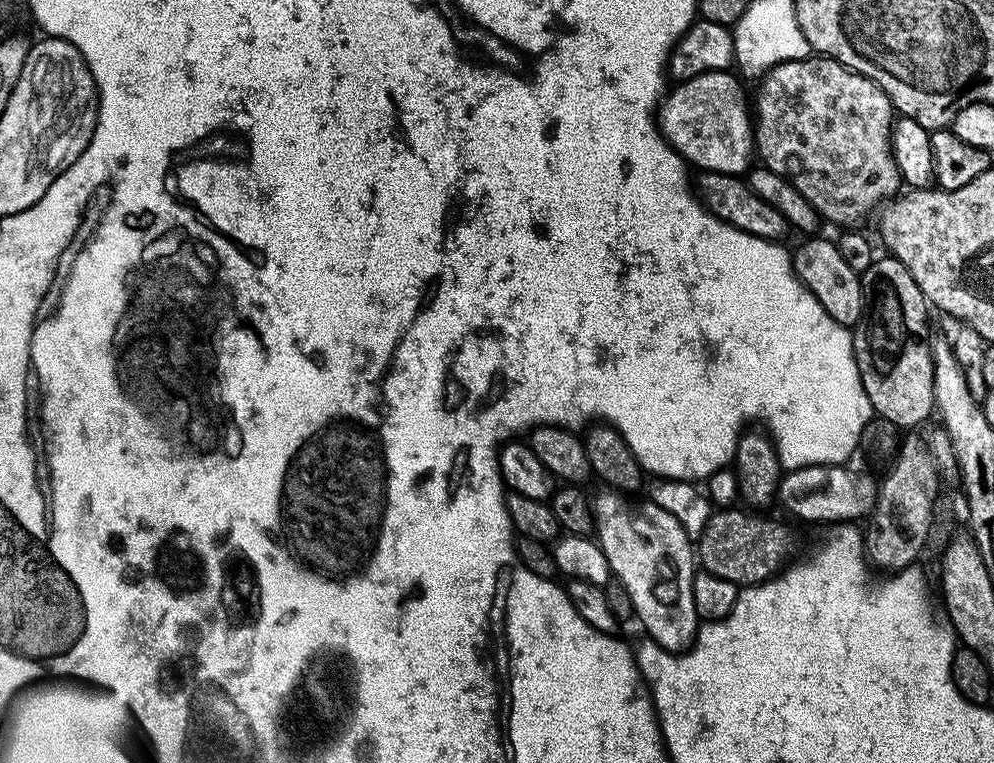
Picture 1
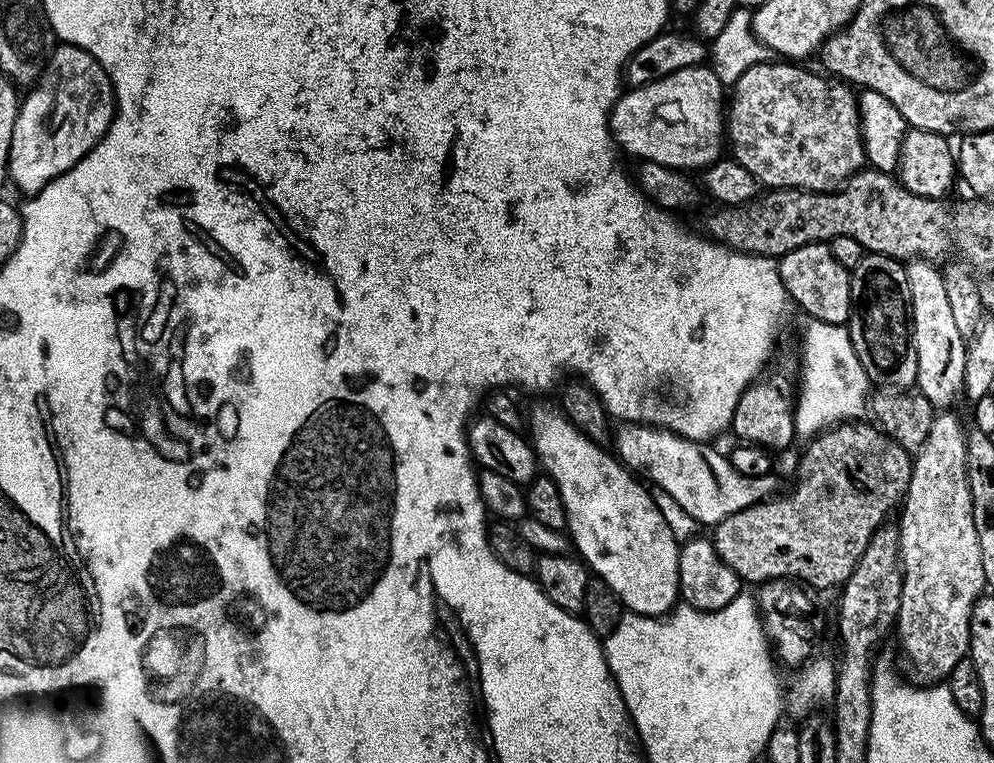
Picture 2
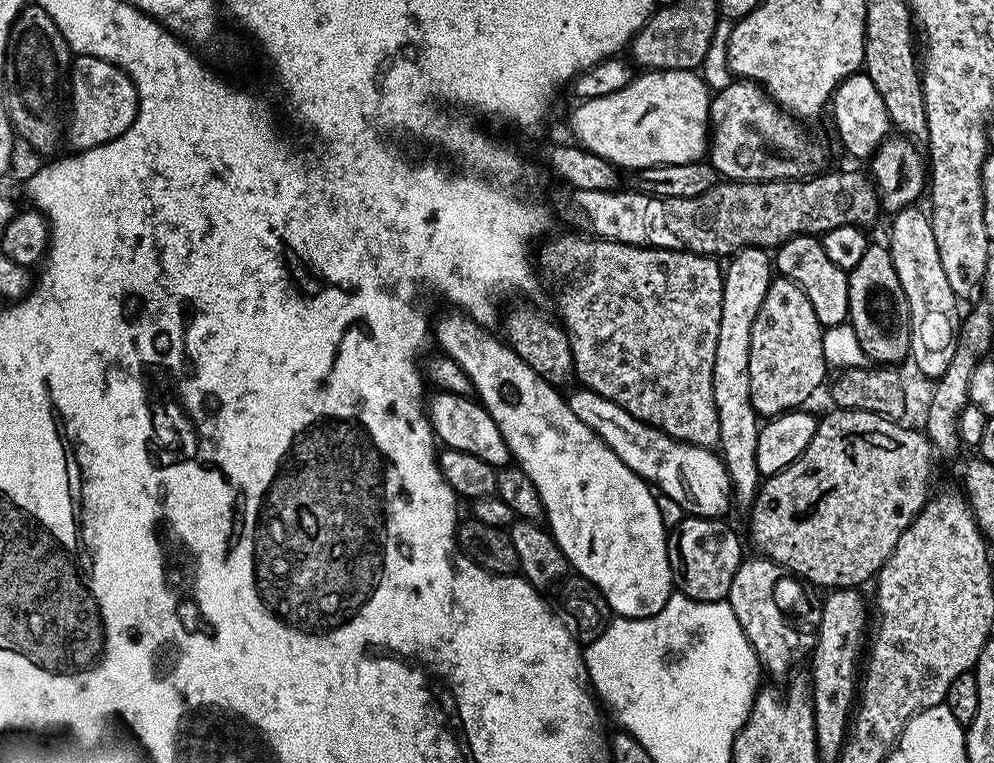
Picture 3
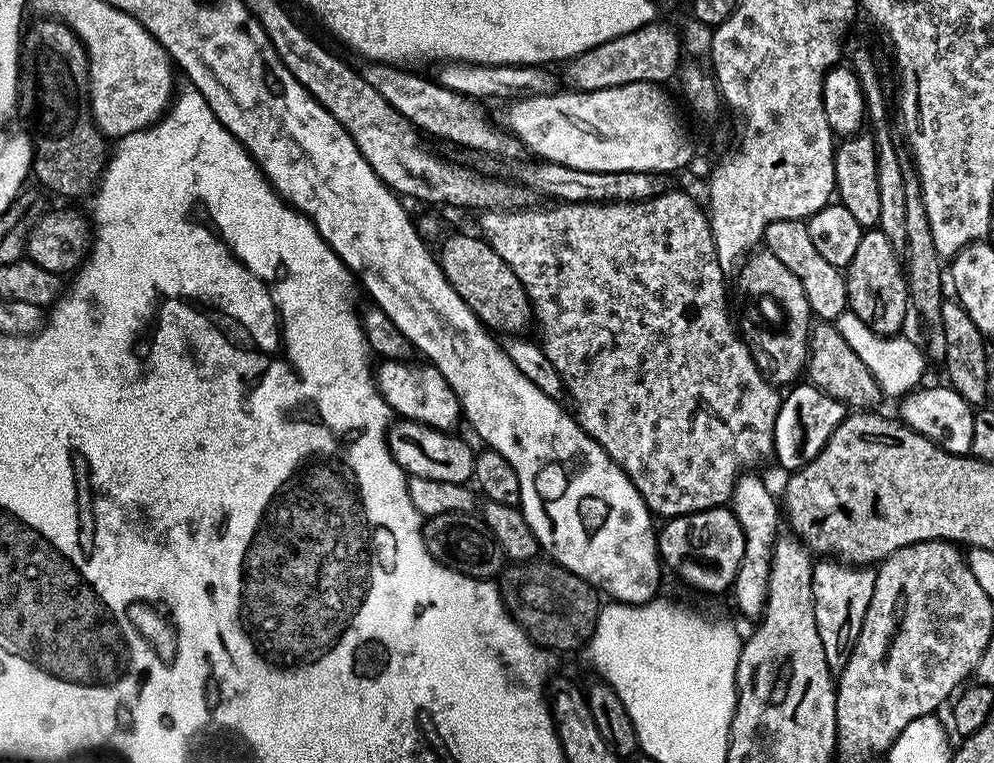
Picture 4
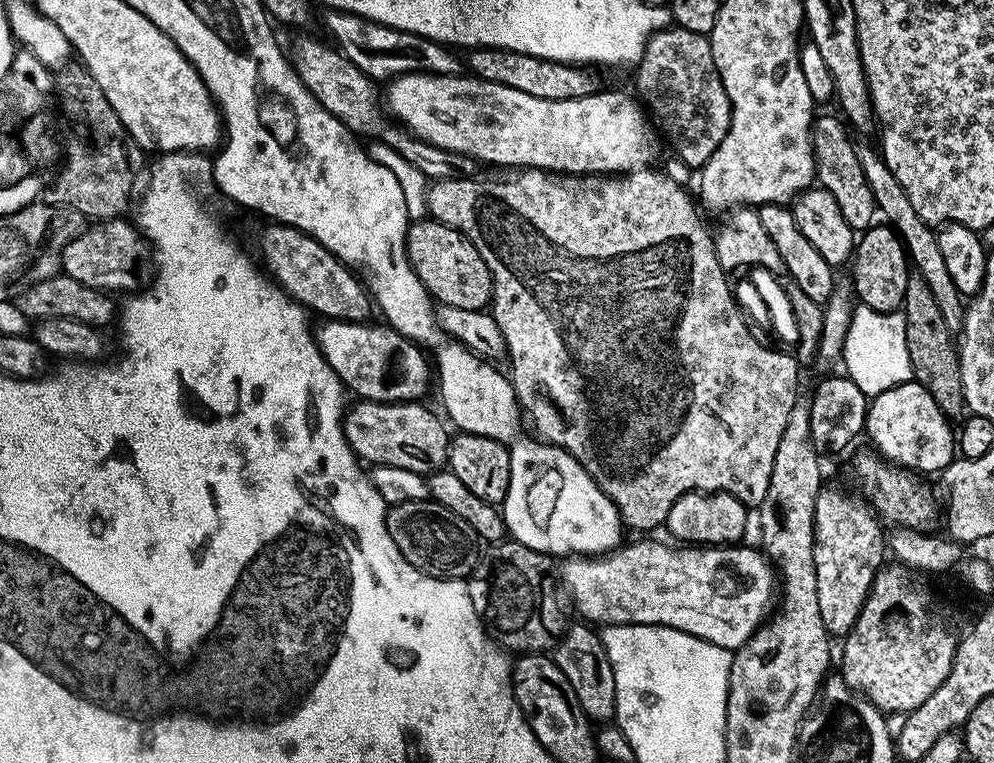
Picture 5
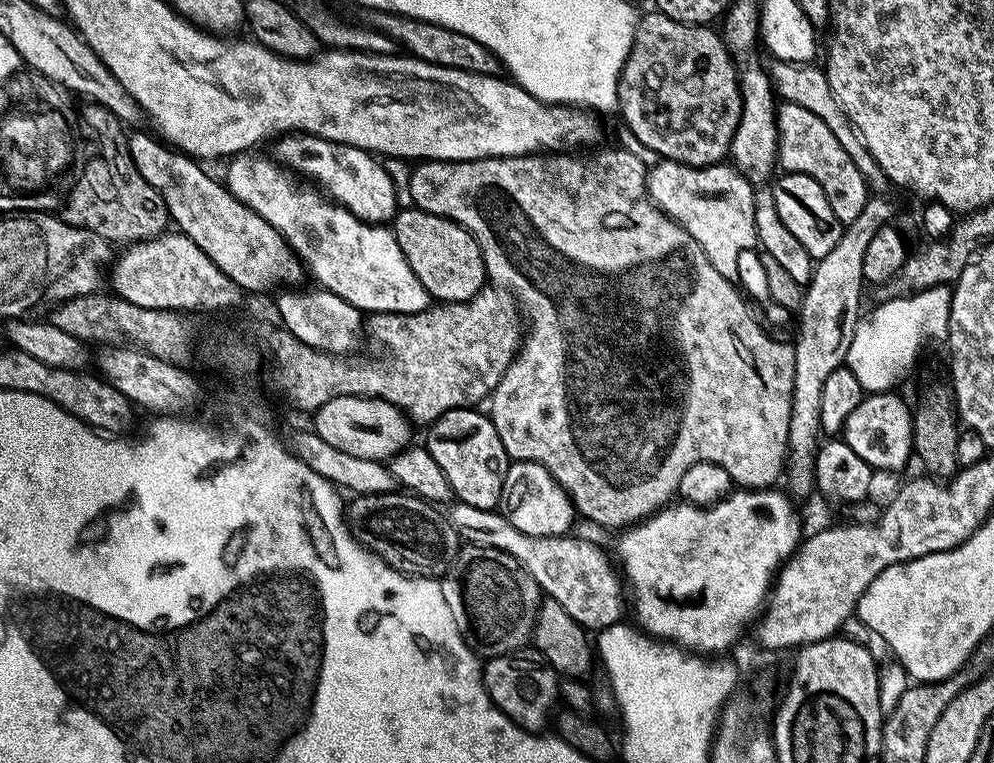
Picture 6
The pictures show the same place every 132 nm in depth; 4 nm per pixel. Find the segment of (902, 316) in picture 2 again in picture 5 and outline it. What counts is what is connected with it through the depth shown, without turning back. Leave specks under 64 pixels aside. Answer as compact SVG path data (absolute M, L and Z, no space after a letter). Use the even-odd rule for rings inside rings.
M880 222L867 229L864 236L855 241L854 255L850 261L850 283L857 301L870 310L894 312L903 305L906 282L910 275L910 261L904 250L904 242L887 223Z

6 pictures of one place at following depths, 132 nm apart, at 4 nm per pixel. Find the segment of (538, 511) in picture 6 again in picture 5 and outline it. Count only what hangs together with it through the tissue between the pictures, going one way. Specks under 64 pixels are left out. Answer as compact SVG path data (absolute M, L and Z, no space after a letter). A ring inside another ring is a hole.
M520 436L516 441L511 441L508 450L510 486L502 505L507 535L530 550L543 552L553 558L602 556L605 552L613 552L615 548L621 547L620 535L626 532L626 528L616 503L596 485L592 475L565 448L529 436Z

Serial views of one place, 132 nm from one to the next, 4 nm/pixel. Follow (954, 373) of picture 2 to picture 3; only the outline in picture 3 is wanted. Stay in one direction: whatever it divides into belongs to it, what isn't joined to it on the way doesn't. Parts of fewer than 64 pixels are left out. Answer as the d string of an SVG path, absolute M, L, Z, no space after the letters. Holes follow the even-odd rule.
M913 206L895 213L891 220L892 229L888 232L886 247L894 262L894 270L898 270L898 282L902 282L902 290L910 306L910 360L916 363L922 375L938 378L946 374L946 366L950 366L950 358L954 358L958 325L962 320L962 312L956 309L958 298L954 290L950 290L950 282L942 270L942 258L938 258L938 242L934 242L929 213L925 209L923 212L920 206Z

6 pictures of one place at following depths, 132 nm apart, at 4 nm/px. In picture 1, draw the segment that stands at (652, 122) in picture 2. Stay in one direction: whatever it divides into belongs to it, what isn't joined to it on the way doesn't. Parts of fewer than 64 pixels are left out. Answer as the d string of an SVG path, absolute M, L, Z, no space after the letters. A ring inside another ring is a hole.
M731 71L707 72L698 74L698 78L679 81L675 85L676 89L673 92L671 89L663 97L658 108L658 127L669 146L684 157L689 165L697 164L697 169L706 172L721 172L737 177L753 167L754 116L750 111L749 93L748 96L744 93L744 88L739 82L741 83Z

